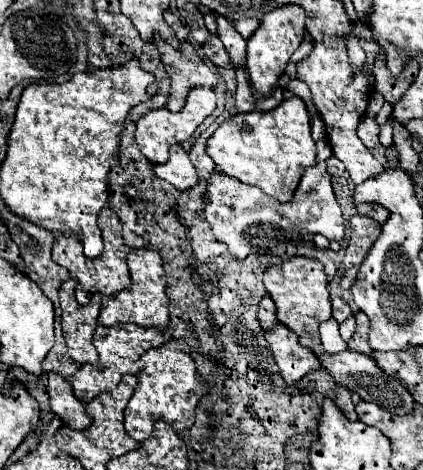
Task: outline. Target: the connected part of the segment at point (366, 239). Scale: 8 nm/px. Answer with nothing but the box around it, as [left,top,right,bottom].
[340,215,382,289]

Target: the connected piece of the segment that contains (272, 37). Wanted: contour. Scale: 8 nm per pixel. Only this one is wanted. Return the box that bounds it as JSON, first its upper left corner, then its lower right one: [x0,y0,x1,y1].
[246,5,306,95]

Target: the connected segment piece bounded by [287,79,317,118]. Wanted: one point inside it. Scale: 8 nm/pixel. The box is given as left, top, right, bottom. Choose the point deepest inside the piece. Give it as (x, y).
(300, 89)

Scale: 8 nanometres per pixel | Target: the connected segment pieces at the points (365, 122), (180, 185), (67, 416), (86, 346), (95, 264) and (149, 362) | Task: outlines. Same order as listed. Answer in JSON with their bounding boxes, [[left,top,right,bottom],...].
[[358,117,380,149],[154,145,198,191],[48,373,92,429],[60,287,98,365],[52,233,130,295],[124,339,208,441]]

